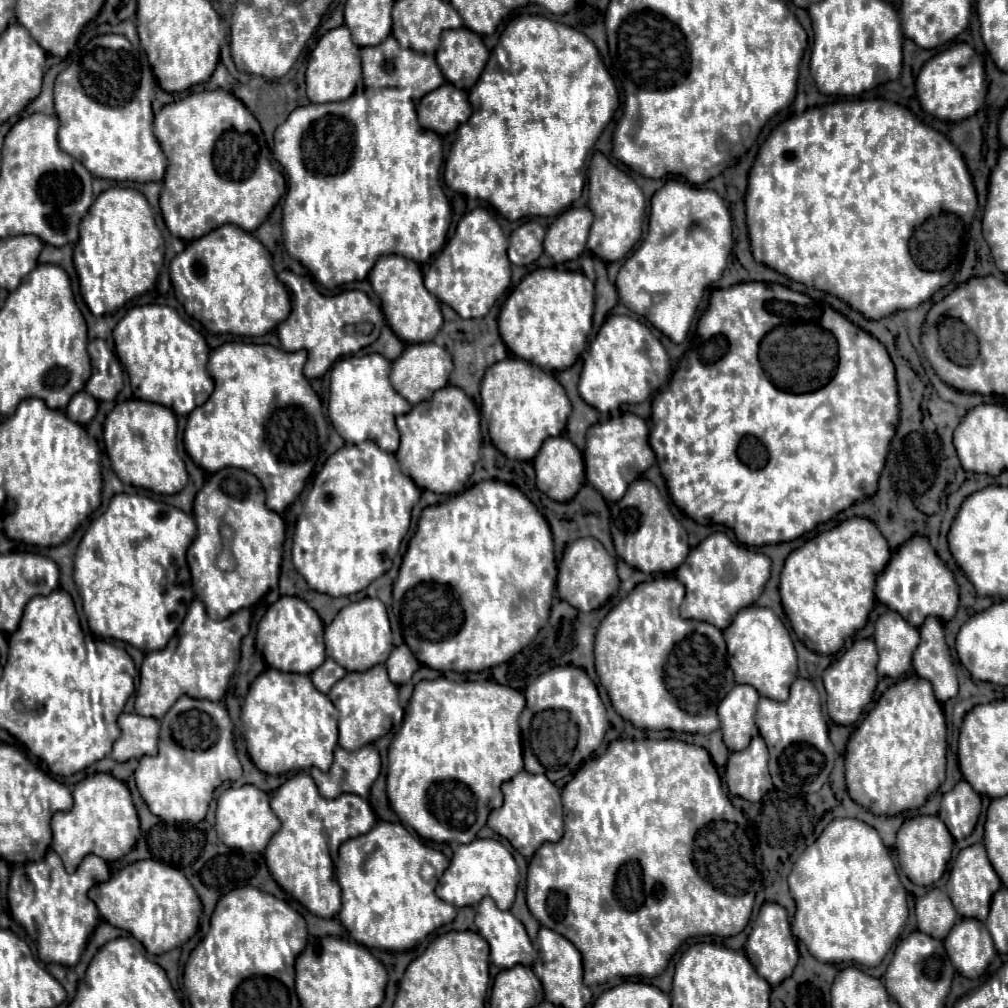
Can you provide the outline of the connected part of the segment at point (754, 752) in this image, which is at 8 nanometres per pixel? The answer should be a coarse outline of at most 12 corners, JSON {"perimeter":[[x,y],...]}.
{"perimeter":[[759,735],[731,753],[725,771],[729,791],[761,801],[773,787],[767,745]]}

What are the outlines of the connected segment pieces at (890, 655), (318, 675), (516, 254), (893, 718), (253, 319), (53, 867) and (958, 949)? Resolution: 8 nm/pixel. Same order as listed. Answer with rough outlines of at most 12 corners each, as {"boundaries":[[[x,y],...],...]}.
{"boundaries":[[[897,611],[875,621],[879,675],[911,669],[919,631]],[[333,659],[311,673],[311,681],[327,693],[347,671]],[[519,225],[509,237],[509,261],[531,265],[543,253],[545,227]],[[891,685],[847,743],[855,803],[895,815],[945,781],[945,715]],[[237,225],[171,261],[183,309],[211,333],[259,337],[289,291]],[[57,853],[13,869],[13,919],[43,963],[73,967],[99,911],[87,891],[101,857],[75,873]],[[959,919],[943,943],[953,967],[979,977],[995,955],[977,919]]]}

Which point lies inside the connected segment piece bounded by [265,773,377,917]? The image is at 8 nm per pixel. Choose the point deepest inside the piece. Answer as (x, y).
(299, 857)

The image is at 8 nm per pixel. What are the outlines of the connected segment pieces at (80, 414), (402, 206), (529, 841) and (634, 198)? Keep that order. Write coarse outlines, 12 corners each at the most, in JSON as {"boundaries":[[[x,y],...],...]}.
{"boundaries":[[[75,393],[67,405],[69,419],[87,425],[97,411],[97,399]],[[411,53],[275,129],[283,243],[325,289],[445,245]],[[521,771],[487,825],[521,855],[563,835],[559,789]],[[603,153],[589,163],[587,249],[605,263],[641,239],[645,197]]]}

